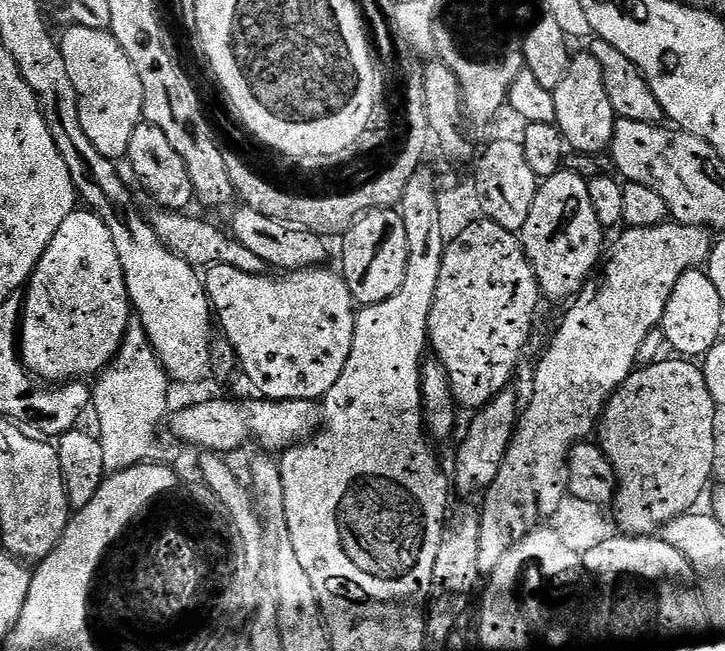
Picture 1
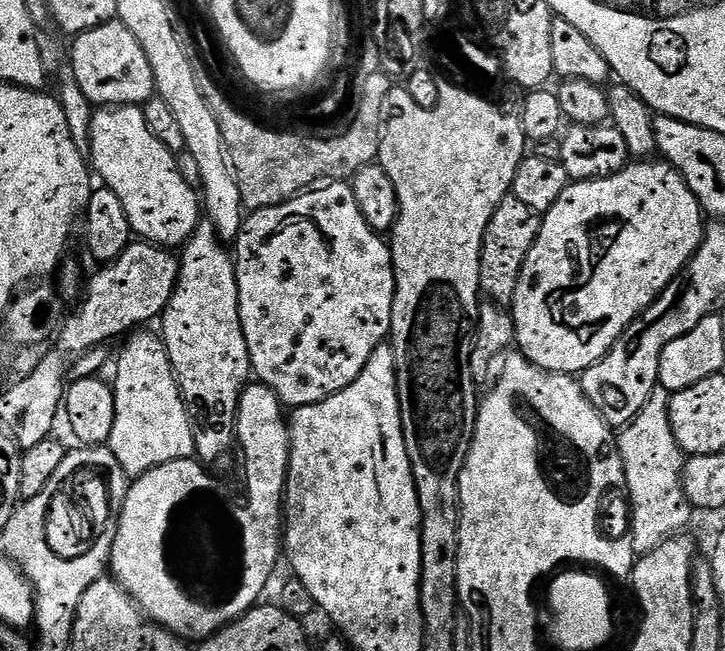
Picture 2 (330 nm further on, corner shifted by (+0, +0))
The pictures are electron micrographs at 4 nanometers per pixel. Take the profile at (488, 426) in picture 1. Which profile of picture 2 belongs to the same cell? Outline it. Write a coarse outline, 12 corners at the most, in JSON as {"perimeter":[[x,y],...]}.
{"perimeter":[[660,158],[570,182],[510,311],[579,374],[683,272],[706,216]]}

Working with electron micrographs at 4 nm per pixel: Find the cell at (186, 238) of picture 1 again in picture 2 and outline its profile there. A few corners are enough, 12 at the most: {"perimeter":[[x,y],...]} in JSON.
{"perimeter":[[143,107],[93,111],[91,167],[133,233],[188,243],[202,200]]}

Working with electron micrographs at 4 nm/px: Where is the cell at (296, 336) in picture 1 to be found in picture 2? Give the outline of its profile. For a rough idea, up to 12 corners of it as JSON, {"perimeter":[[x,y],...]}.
{"perimeter":[[351,183],[245,215],[255,379],[295,410],[389,339],[389,241]]}

